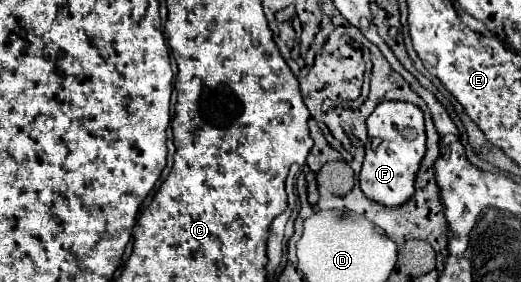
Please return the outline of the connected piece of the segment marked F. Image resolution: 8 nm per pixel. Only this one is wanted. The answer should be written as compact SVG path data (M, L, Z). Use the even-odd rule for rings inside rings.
M381 102L373 114L367 118L369 144L365 152L365 162L359 172L359 186L363 194L383 206L401 206L415 192L415 176L425 156L425 124L423 112L409 102ZM379 136L383 144L371 148L371 140Z

